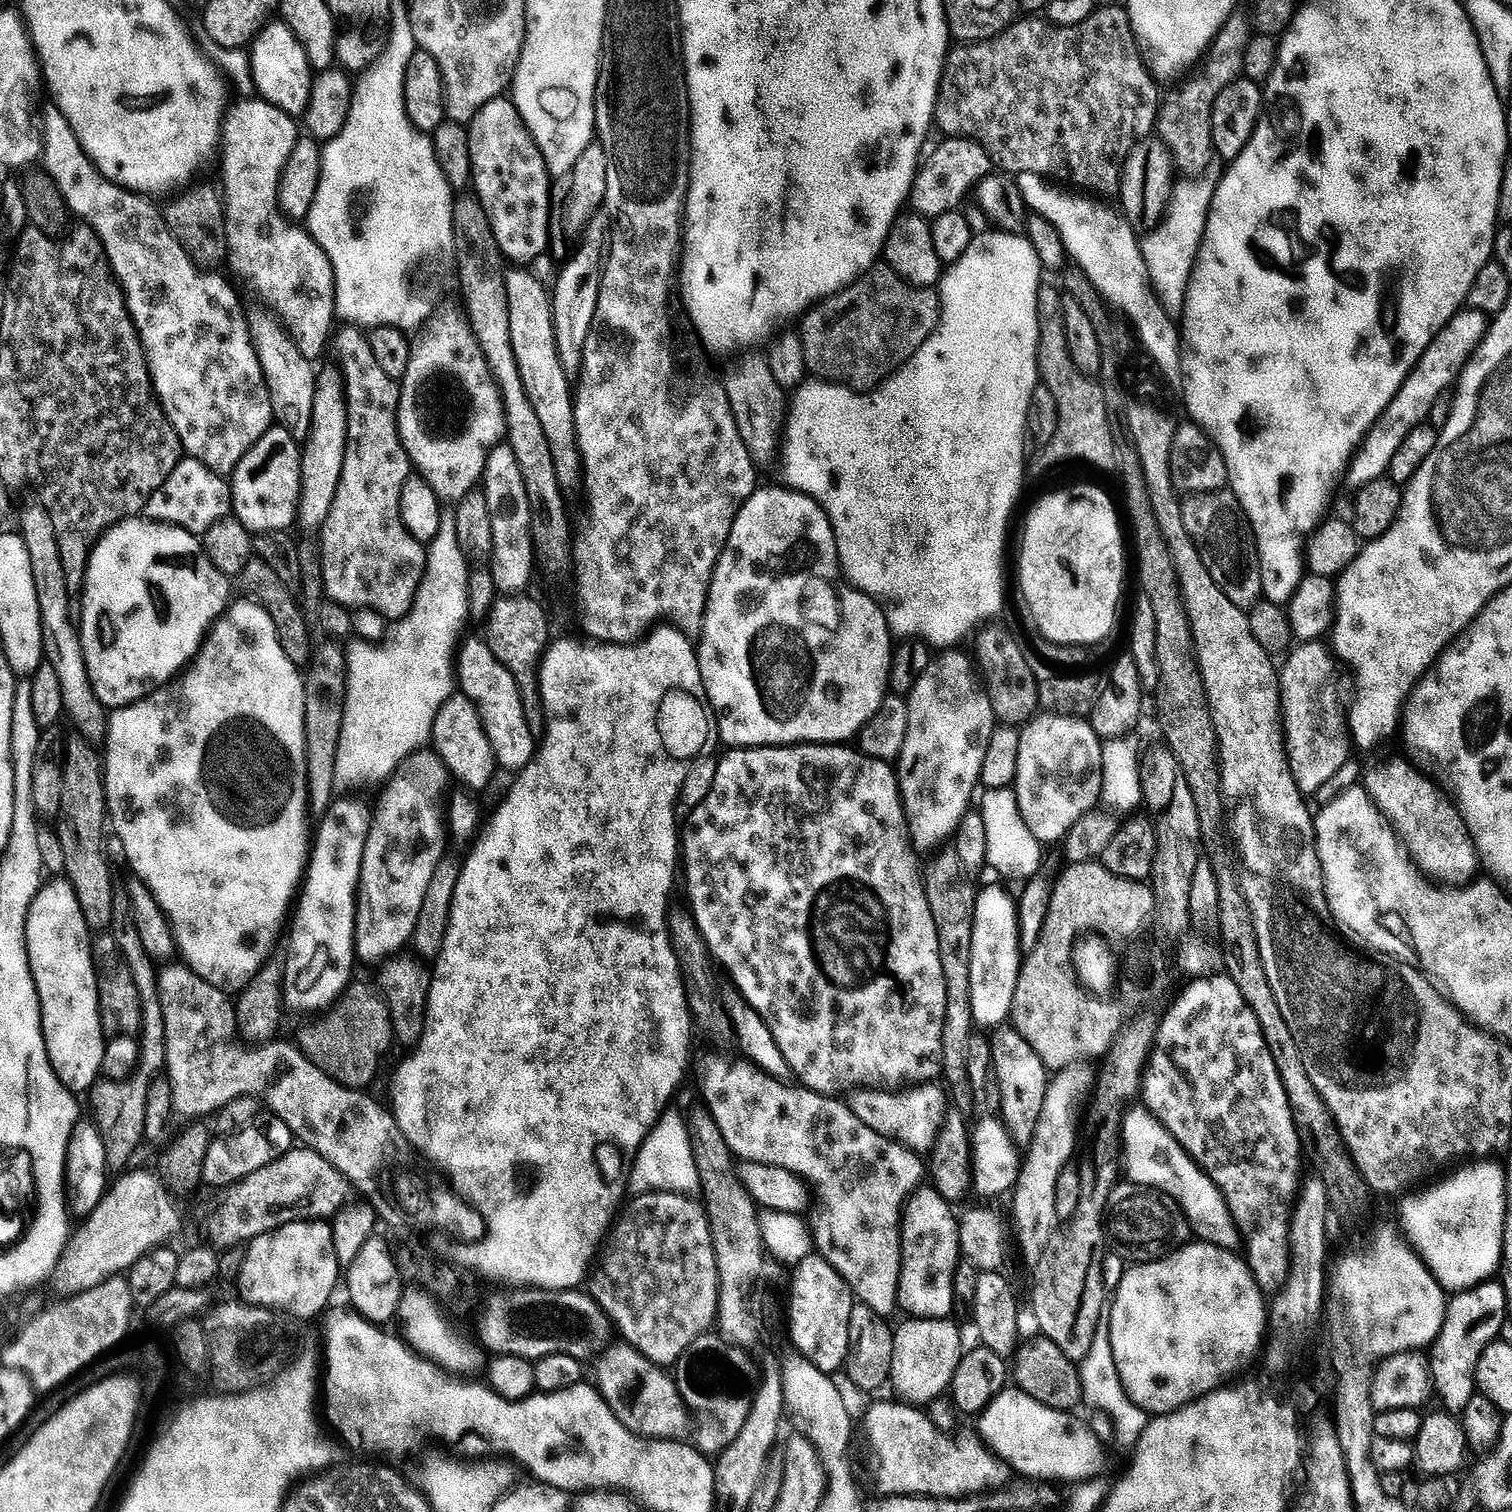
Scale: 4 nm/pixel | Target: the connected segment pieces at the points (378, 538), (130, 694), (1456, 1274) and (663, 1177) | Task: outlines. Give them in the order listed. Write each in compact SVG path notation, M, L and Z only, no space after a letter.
M358 329L337 331L330 348L336 351L336 360L340 363L339 375L344 381L344 397L348 399L348 445L338 494L334 494L334 506L330 506L330 514L318 533L324 594L329 601L345 608L377 610L389 621L395 622L412 609L428 565L425 545L413 536L403 520L403 486L413 475L414 465L404 446L404 439L400 437L398 413L401 385L397 377L382 368L375 357L371 339L363 336Z
M129 518L118 524L112 525L107 532L101 536L100 541L92 549L92 557L88 560L88 572L84 575L84 609L78 612L78 631L80 641L84 646L84 657L88 666L88 673L92 678L92 688L96 691L101 704L105 709L115 710L127 708L129 704L137 704L140 699L149 695L157 686L163 686L173 678L180 675L189 664L192 663L205 636L208 635L213 624L224 614L225 608L230 603L232 588L229 577L216 568L214 562L208 557L208 553L199 535L193 534L185 528L177 527L175 524L157 522L151 518Z
M1496 1162L1469 1163L1467 1166L1461 1167L1459 1170L1456 1170L1456 1171L1461 1170L1461 1172L1453 1171L1451 1175L1449 1175L1447 1178L1444 1178L1444 1179L1449 1178L1449 1180L1441 1179L1439 1182L1436 1182L1436 1183L1441 1182L1441 1184L1433 1183L1431 1186L1428 1186L1428 1187L1433 1186L1433 1188L1425 1187L1423 1191L1421 1191L1419 1194L1409 1195L1407 1199L1405 1199L1409 1200L1406 1201L1404 1204L1404 1224L1402 1223L1403 1231L1407 1234L1407 1237L1411 1240L1411 1243L1414 1245L1416 1252L1418 1252L1420 1256L1424 1258L1428 1267L1430 1267L1432 1271L1435 1273L1436 1279L1439 1280L1440 1283L1444 1285L1445 1289L1448 1290L1468 1289L1479 1283L1487 1281L1489 1279L1489 1276L1491 1275L1489 1273L1494 1271L1495 1268L1499 1269L1501 1267L1504 1258L1504 1223L1506 1222L1508 1216L1510 1215L1510 1209L1508 1209L1508 1180L1506 1177L1504 1177L1503 1170L1500 1169L1498 1165L1492 1163Z
M676 1106L669 1107L657 1120L655 1127L640 1147L639 1154L636 1155L631 1174L628 1176L628 1192L634 1196L658 1191L690 1194L700 1185L700 1164L696 1157L694 1138L688 1118L686 1122L685 1116L676 1109Z

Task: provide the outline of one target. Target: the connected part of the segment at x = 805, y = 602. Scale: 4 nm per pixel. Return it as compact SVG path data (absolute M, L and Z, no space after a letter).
M818 518L812 526L800 528L796 538L788 544L788 578L782 580L780 590L774 590L774 612L778 612L772 614L776 622L774 636L750 634L742 638L742 618L738 618L740 614L726 614L726 594L722 592L726 588L728 560L716 563L708 605L704 607L704 630L698 640L698 655L707 703L718 713L718 736L728 746L842 744L868 728L889 695L888 680L890 684L894 667L894 632L885 609L869 593L849 583L841 560L830 560L830 572L824 572L822 580L812 578L822 564L822 550L818 550L818 546L837 543L836 529L826 532Z

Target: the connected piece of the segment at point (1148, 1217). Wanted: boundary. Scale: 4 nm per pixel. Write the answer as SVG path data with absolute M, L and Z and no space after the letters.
M1120 1182L1112 1190L1112 1196L1108 1200L1106 1207L1106 1231L1107 1235L1117 1240L1124 1248L1137 1248L1140 1252L1145 1252L1145 1257L1152 1258L1157 1254L1168 1254L1173 1250L1189 1243L1188 1236L1190 1223L1180 1206L1178 1200L1162 1189L1152 1185L1133 1184L1131 1182Z

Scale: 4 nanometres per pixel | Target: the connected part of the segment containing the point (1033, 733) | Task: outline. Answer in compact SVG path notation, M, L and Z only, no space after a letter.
M1037 714L1023 725L1018 784L1032 799L1032 812L1025 811L1023 817L1042 845L1059 845L1074 822L1101 803L1104 794L1104 749L1096 729L1087 719L1078 716Z

